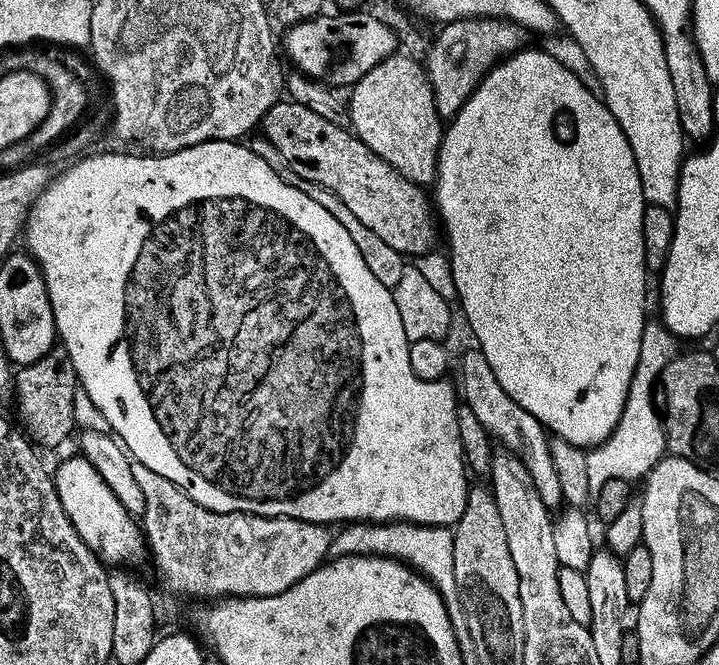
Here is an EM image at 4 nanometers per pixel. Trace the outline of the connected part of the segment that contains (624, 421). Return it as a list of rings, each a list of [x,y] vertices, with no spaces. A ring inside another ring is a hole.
[[[649,319],[645,323],[636,376],[628,387],[622,418],[612,431],[612,435],[587,453],[590,486],[593,490],[606,486],[606,482],[616,478],[629,482],[643,481],[648,471],[658,461],[664,459],[666,455],[664,421],[658,411],[658,404],[656,408],[655,402],[652,401],[652,391],[657,391],[660,375],[666,370],[666,366],[671,360],[677,359],[676,344],[678,345],[677,337],[673,336],[659,319]]]

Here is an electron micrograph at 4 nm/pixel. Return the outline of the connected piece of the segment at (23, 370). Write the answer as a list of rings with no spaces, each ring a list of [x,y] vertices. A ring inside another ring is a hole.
[[[68,353],[64,356],[64,364],[42,364],[38,361],[15,369],[14,389],[16,388],[16,412],[21,420],[19,423],[41,449],[58,447],[63,440],[69,438],[73,429],[75,431],[74,394],[79,386]]]

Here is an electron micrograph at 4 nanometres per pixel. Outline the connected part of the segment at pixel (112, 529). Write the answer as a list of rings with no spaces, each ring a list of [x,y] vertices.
[[[73,454],[57,466],[56,472],[54,468],[54,479],[62,510],[66,510],[82,542],[86,542],[86,546],[90,546],[92,553],[99,556],[105,565],[130,566],[126,564],[136,564],[146,556],[146,537],[141,525],[126,510],[126,506],[118,502],[114,490],[102,482],[102,474],[94,470],[92,463],[79,454]]]

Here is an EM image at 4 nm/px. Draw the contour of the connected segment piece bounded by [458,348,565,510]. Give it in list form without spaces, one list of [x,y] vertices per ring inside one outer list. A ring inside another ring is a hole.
[[[478,348],[466,351],[460,360],[460,380],[458,379],[458,392],[463,403],[474,410],[474,415],[482,426],[486,426],[489,436],[501,449],[514,452],[520,461],[526,466],[530,478],[534,482],[534,490],[542,498],[542,502],[549,510],[556,510],[559,504],[565,503],[562,492],[562,482],[558,480],[558,470],[554,470],[554,458],[550,458],[550,436],[544,425],[534,418],[502,386],[498,383],[498,377],[486,361],[485,355]]]

